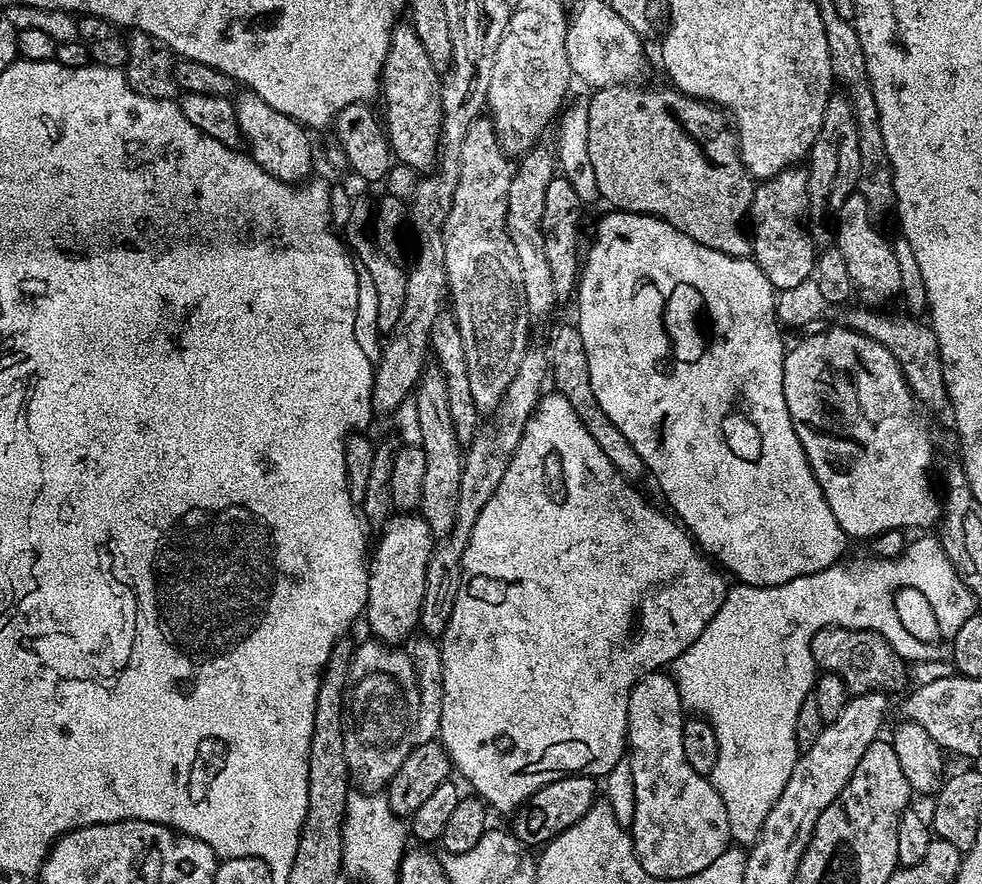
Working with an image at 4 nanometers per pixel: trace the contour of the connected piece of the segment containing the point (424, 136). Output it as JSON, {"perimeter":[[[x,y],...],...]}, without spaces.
{"perimeter":[[[400,22],[392,29],[390,50],[386,54],[384,72],[380,76],[379,99],[384,99],[382,123],[392,145],[392,155],[397,161],[412,168],[428,170],[435,165],[440,150],[440,105],[441,73],[430,62],[430,54],[418,42],[411,23]]]}

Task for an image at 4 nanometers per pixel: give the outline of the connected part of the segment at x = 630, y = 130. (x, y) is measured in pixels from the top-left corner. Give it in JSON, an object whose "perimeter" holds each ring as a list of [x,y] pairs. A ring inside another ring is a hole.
{"perimeter":[[[611,84],[605,88],[597,88],[591,93],[592,100],[588,105],[588,149],[590,150],[590,166],[594,166],[594,179],[598,181],[600,200],[612,203],[613,209],[621,212],[639,212],[641,216],[655,216],[657,220],[665,220],[682,234],[686,234],[694,242],[706,246],[710,250],[718,250],[727,256],[747,257],[752,251],[752,241],[746,231],[746,217],[752,207],[754,178],[742,162],[738,141],[729,117],[715,104],[706,100],[697,100],[675,87],[640,88],[636,84]]]}

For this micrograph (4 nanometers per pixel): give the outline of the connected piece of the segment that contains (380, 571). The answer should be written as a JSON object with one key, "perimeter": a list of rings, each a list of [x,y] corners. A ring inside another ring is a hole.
{"perimeter":[[[392,514],[383,521],[384,533],[376,544],[376,553],[371,553],[368,564],[368,603],[366,605],[366,617],[372,627],[371,635],[375,639],[393,646],[399,645],[400,640],[407,641],[417,631],[420,623],[420,607],[422,606],[422,594],[426,586],[426,566],[434,547],[434,537],[428,523],[419,514]]]}

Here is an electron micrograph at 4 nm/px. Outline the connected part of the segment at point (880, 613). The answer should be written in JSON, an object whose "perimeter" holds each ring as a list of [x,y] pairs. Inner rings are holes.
{"perimeter":[[[878,560],[871,564],[871,566],[868,564],[844,565],[844,562],[837,562],[828,568],[823,568],[820,572],[799,576],[790,582],[775,584],[769,588],[757,588],[754,584],[745,584],[743,582],[736,582],[733,583],[733,585],[733,588],[731,585],[731,587],[725,591],[722,606],[718,606],[718,614],[714,614],[714,618],[710,618],[706,630],[702,630],[703,636],[708,636],[708,632],[712,632],[712,636],[716,636],[716,640],[712,640],[712,644],[716,644],[716,680],[712,680],[712,652],[708,652],[708,648],[712,648],[712,644],[696,644],[696,648],[704,648],[704,656],[692,656],[692,652],[686,649],[686,651],[682,653],[684,660],[678,656],[675,657],[670,665],[670,671],[672,671],[672,673],[670,672],[670,676],[671,679],[675,681],[674,686],[680,695],[681,705],[683,705],[687,711],[689,708],[689,710],[692,711],[689,713],[695,714],[697,717],[709,721],[712,712],[708,712],[708,708],[712,708],[712,696],[720,696],[720,708],[724,708],[724,704],[728,704],[728,692],[724,692],[724,688],[728,688],[728,684],[732,684],[732,708],[736,708],[736,696],[740,696],[740,692],[744,692],[744,684],[740,684],[740,680],[736,680],[736,648],[740,648],[740,676],[744,676],[744,636],[740,636],[740,640],[736,640],[736,632],[748,632],[748,764],[719,764],[720,788],[715,791],[718,794],[724,792],[724,797],[720,799],[720,803],[721,807],[724,807],[727,812],[729,837],[735,843],[736,841],[742,842],[744,846],[746,846],[755,843],[756,836],[760,833],[762,822],[765,820],[766,814],[773,808],[773,803],[786,786],[786,782],[790,778],[790,774],[796,765],[798,749],[796,747],[796,739],[794,738],[794,722],[798,722],[798,710],[806,697],[810,695],[816,683],[818,669],[816,667],[816,659],[812,657],[812,639],[814,638],[814,634],[818,634],[818,630],[822,630],[823,628],[849,628],[850,630],[858,630],[859,632],[876,632],[884,637],[884,641],[892,647],[893,652],[897,652],[905,662],[936,662],[950,660],[952,656],[952,647],[946,642],[932,644],[919,641],[918,638],[914,638],[914,636],[902,626],[902,623],[898,620],[898,614],[895,613],[894,598],[894,593],[897,589],[900,589],[900,580],[892,580],[892,564],[882,564]],[[724,660],[732,660],[732,676],[724,676]]]}

